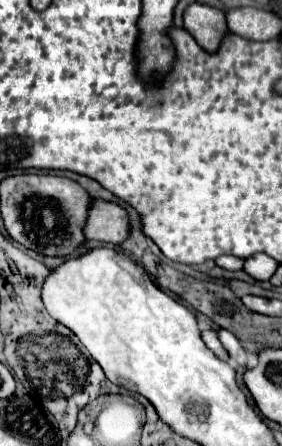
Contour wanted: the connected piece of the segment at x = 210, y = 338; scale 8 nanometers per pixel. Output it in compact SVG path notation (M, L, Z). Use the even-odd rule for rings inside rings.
M204 330L204 332L202 332L202 340L204 340L204 344L206 344L220 360L228 360L228 352L226 352L224 346L220 344L216 330Z

